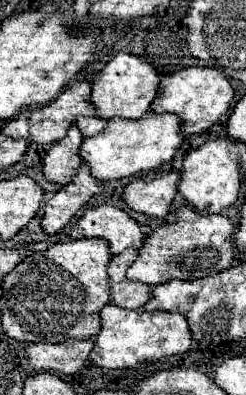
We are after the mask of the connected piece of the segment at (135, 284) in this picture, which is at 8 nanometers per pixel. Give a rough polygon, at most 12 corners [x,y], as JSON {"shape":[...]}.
{"shape":[[125,249],[109,263],[111,301],[141,309],[151,297],[149,285],[127,279],[127,267],[139,249]]}

